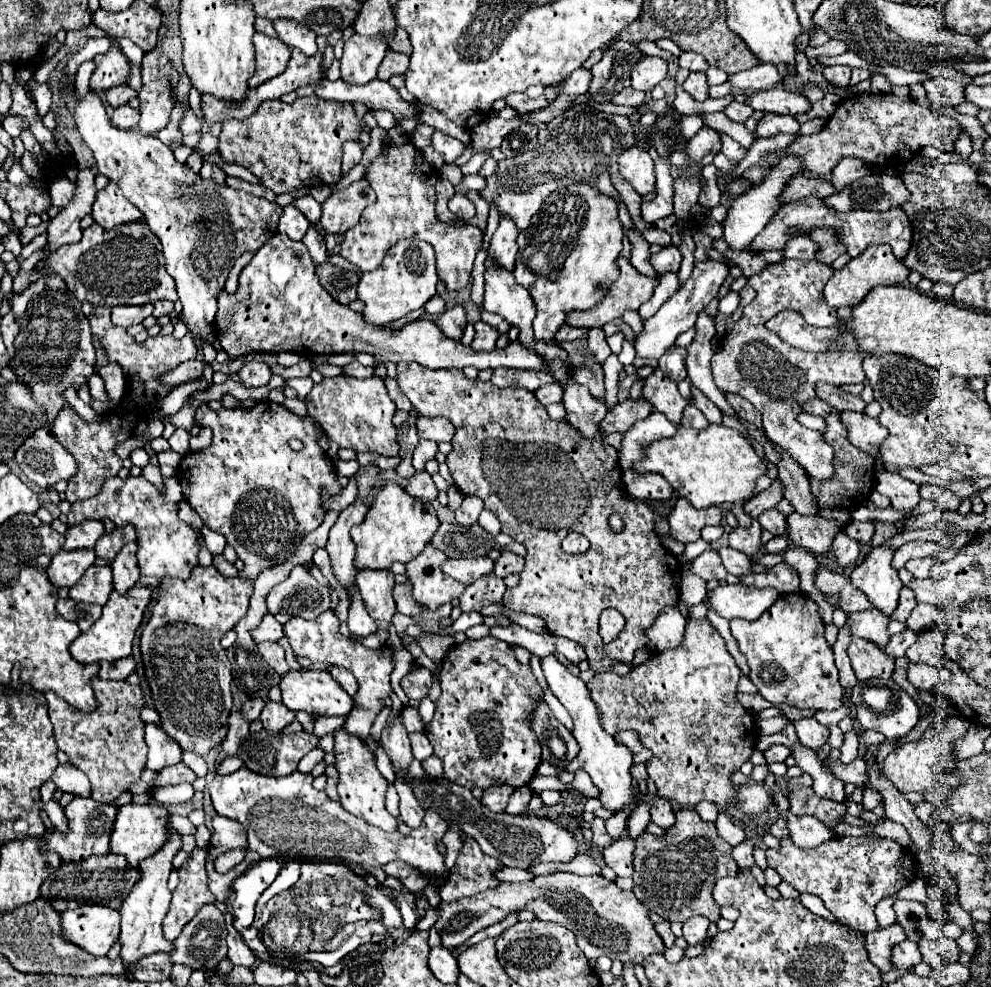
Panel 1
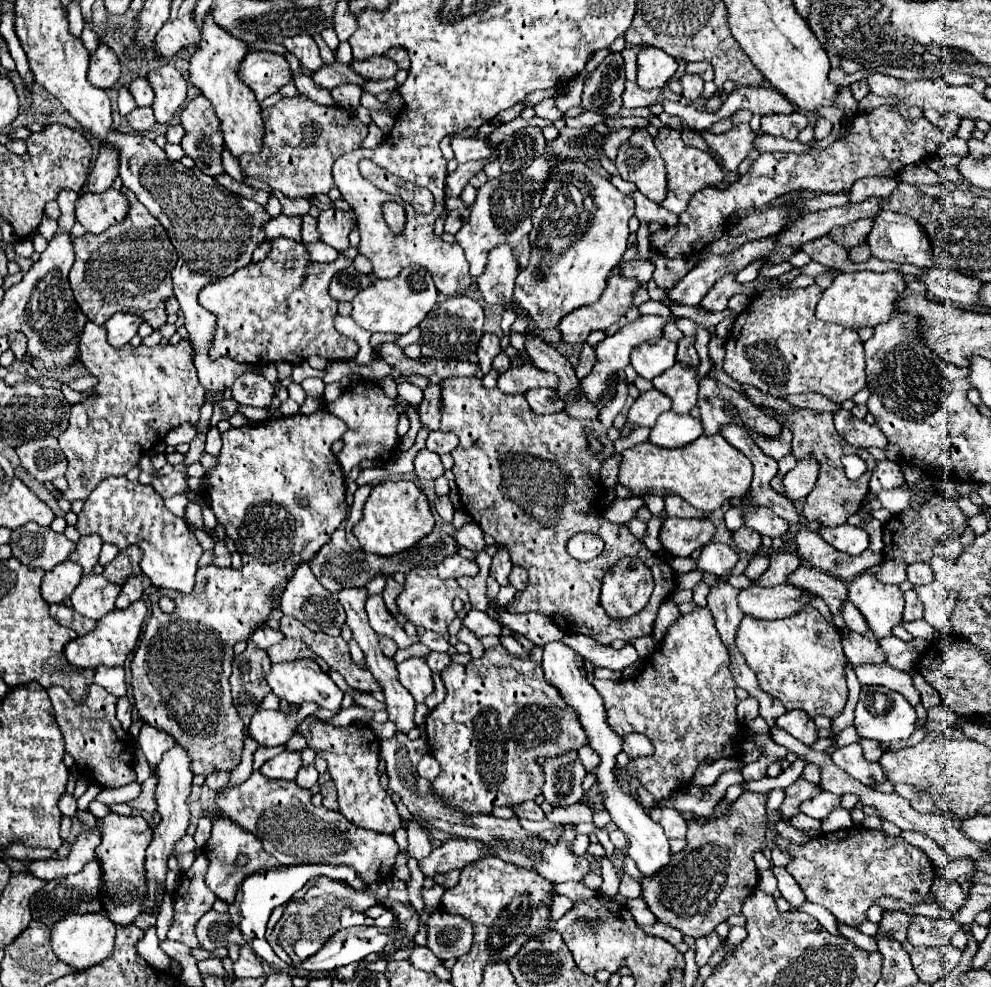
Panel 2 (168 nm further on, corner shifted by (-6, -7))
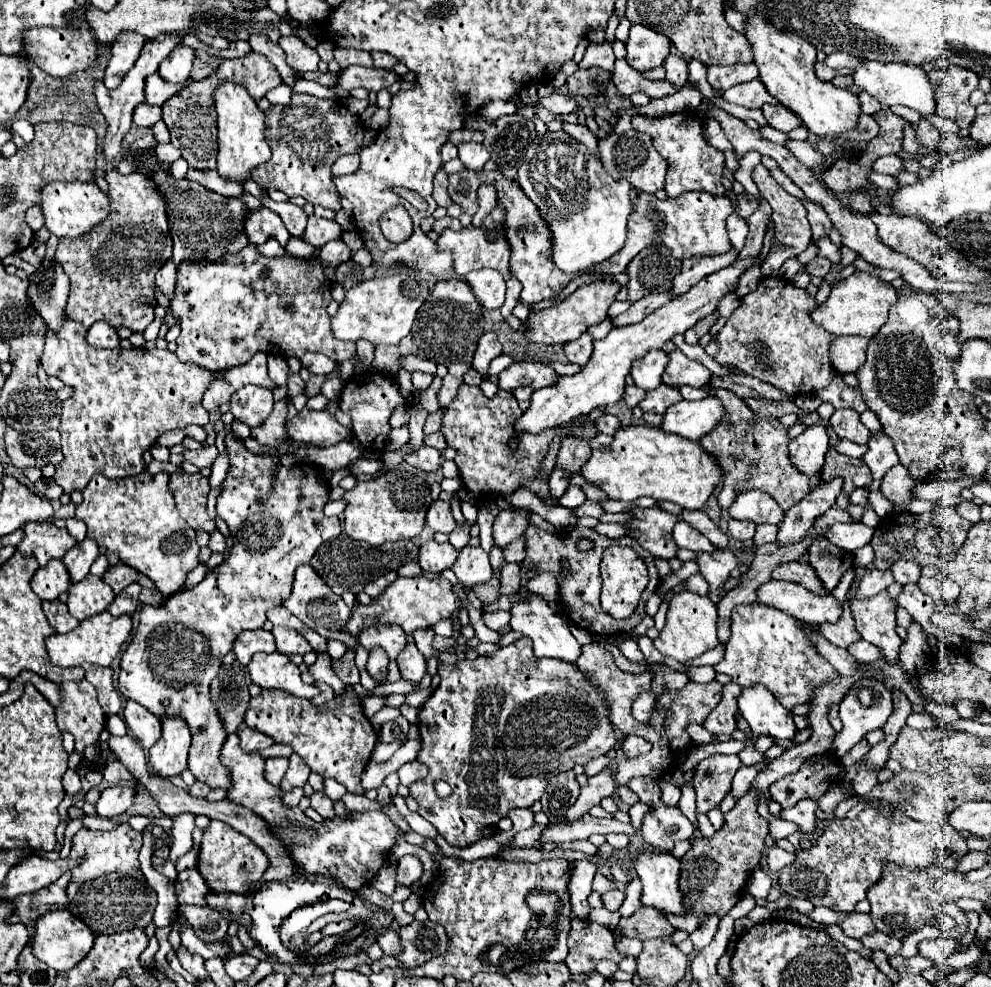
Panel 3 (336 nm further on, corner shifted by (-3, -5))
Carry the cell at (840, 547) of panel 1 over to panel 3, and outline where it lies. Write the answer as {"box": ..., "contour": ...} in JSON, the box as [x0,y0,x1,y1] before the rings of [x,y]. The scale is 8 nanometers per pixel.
{"box":[826,522,876,552],"contour":[[[848,522],[848,524],[836,524],[832,528],[828,528],[826,532],[826,540],[830,540],[834,546],[854,552],[858,548],[862,548],[864,544],[868,544],[874,536],[876,528],[868,528],[862,522]]]}

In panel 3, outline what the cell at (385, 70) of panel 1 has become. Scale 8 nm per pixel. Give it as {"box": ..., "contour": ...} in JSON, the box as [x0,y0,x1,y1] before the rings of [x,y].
{"box":[334,48,372,70],"contour":[[[334,48],[334,60],[340,64],[342,70],[352,64],[372,66],[372,56],[364,50],[356,50],[356,48]]]}

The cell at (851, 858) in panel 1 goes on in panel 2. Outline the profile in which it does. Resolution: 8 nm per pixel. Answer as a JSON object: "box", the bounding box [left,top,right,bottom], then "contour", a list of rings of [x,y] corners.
{"box":[773,828,933,926],"contour":[[[845,828],[831,834],[821,834],[805,844],[793,844],[781,834],[775,834],[773,844],[791,854],[785,866],[797,880],[809,902],[825,906],[839,922],[859,926],[867,920],[867,910],[883,896],[918,905],[933,884],[933,864],[929,858],[903,838],[889,838],[881,830]]]}

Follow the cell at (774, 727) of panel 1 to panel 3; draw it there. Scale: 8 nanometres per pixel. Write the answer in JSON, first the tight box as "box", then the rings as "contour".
{"box":[694,550,736,602],"contour":[[[718,550],[718,552],[694,552],[696,562],[700,566],[700,574],[710,584],[710,596],[714,602],[721,600],[720,592],[724,584],[724,578],[730,576],[732,568],[736,566],[736,558],[730,550]]]}

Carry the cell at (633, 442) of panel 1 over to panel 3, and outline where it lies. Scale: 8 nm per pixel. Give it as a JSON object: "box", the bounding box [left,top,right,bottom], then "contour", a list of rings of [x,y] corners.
{"box":[662,394,726,440],"contour":[[[708,394],[698,402],[682,400],[670,406],[664,414],[662,430],[678,434],[688,440],[700,440],[704,434],[712,432],[724,420],[726,410],[720,398]]]}

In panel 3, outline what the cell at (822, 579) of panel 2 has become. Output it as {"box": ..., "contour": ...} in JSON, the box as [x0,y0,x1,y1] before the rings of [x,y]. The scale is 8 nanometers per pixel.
{"box":[772,560,828,594],"contour":[[[800,560],[784,562],[784,564],[776,566],[776,570],[772,570],[772,578],[796,582],[814,594],[828,594],[824,590],[824,586],[820,586],[820,582],[816,580],[816,572],[812,570],[812,566],[808,566],[808,562],[800,562]]]}

